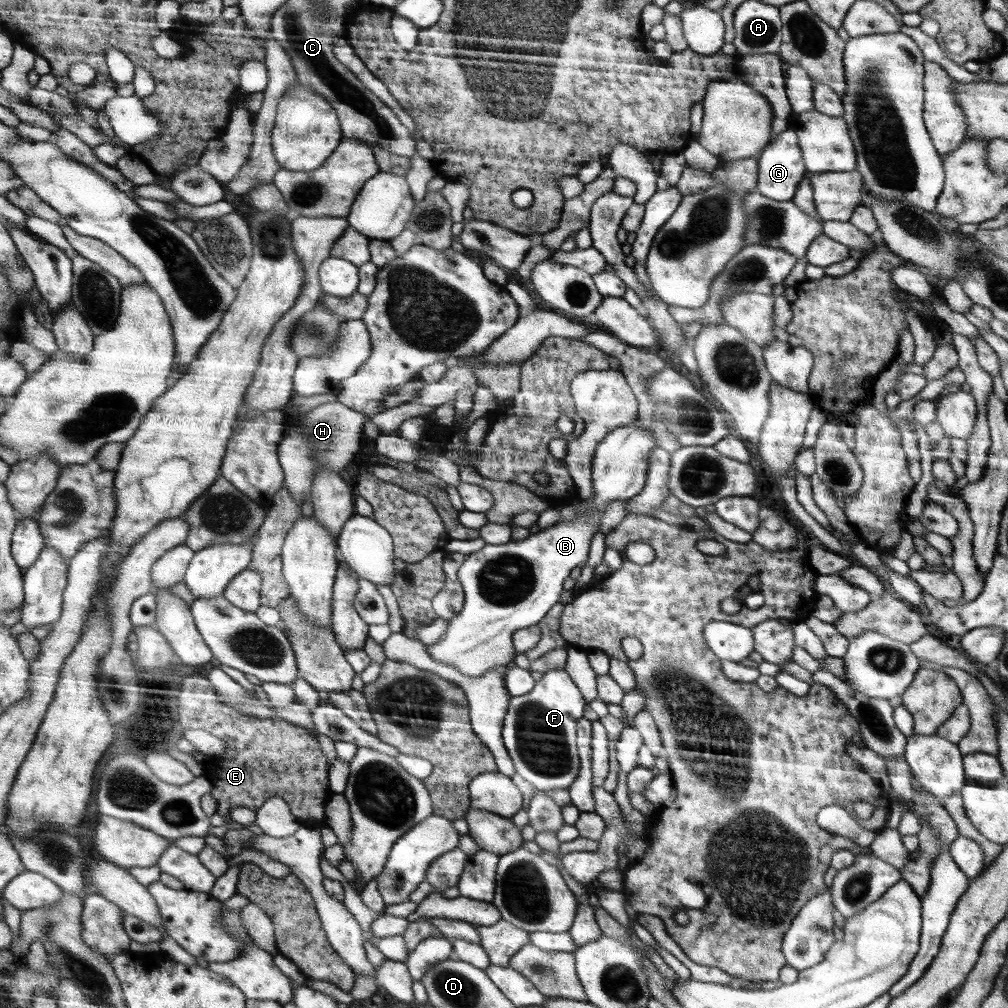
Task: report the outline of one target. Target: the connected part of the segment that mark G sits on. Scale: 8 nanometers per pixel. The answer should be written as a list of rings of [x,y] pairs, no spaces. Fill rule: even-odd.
[[[790,126],[781,132],[776,141],[766,146],[758,158],[758,177],[756,190],[772,200],[792,201],[798,191],[799,184],[807,175],[807,166],[803,162],[803,152],[799,146],[799,137]]]

